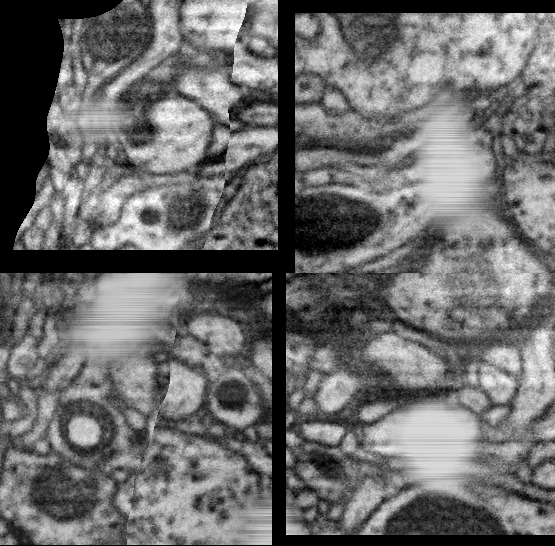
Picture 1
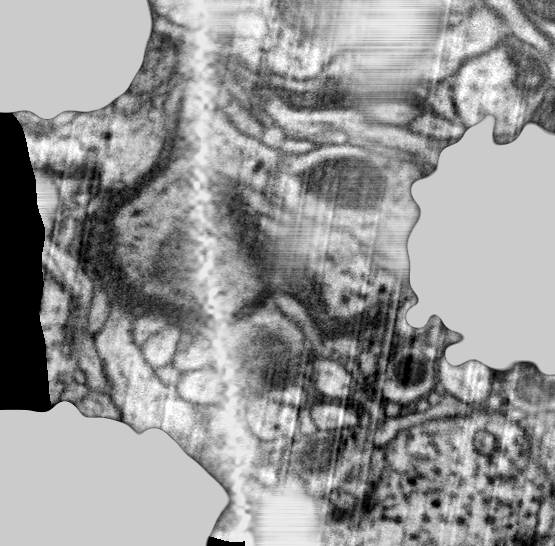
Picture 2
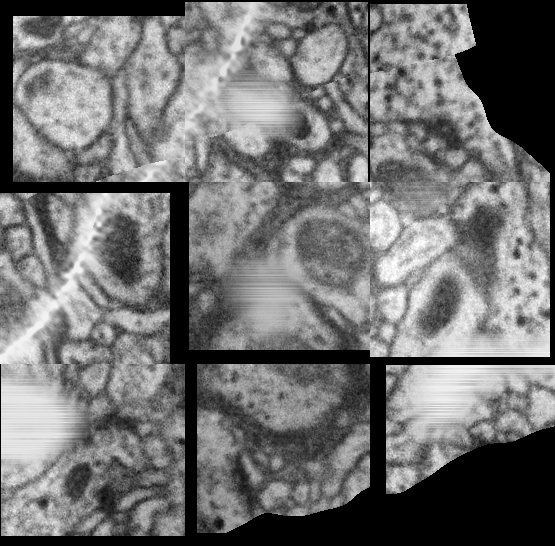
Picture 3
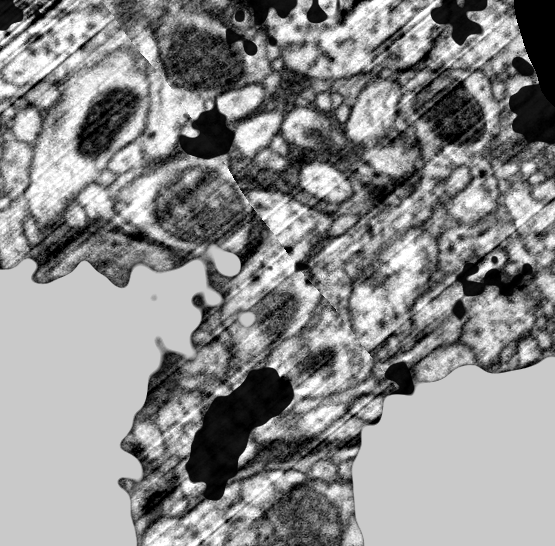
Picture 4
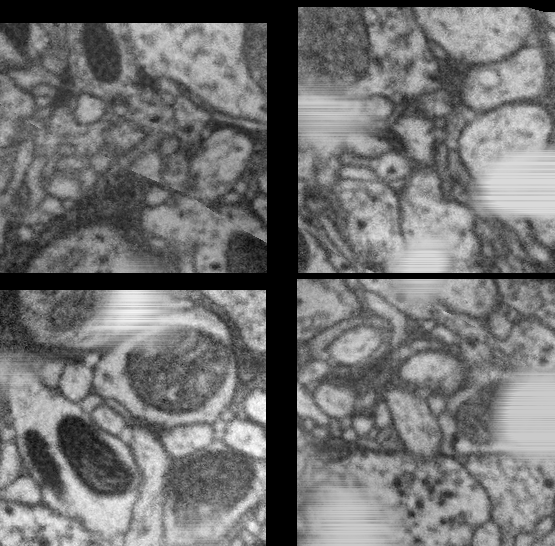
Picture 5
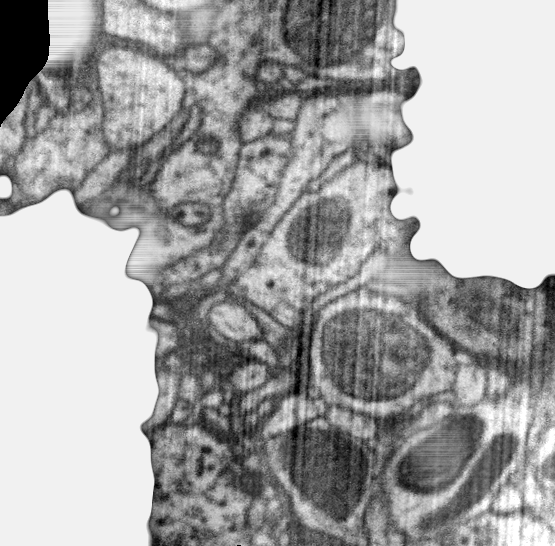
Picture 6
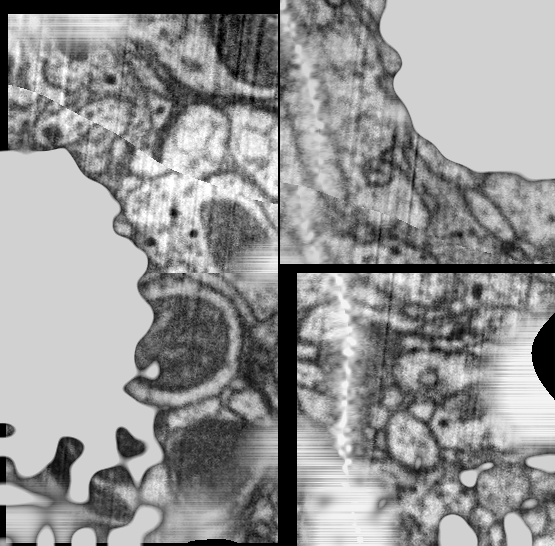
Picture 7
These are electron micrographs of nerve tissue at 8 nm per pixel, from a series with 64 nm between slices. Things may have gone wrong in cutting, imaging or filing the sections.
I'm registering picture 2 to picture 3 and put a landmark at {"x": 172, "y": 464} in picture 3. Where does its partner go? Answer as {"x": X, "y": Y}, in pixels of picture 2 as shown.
{"x": 111, "y": 121}

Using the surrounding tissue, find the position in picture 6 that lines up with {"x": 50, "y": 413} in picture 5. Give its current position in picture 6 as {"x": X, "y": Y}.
{"x": 492, "y": 416}

